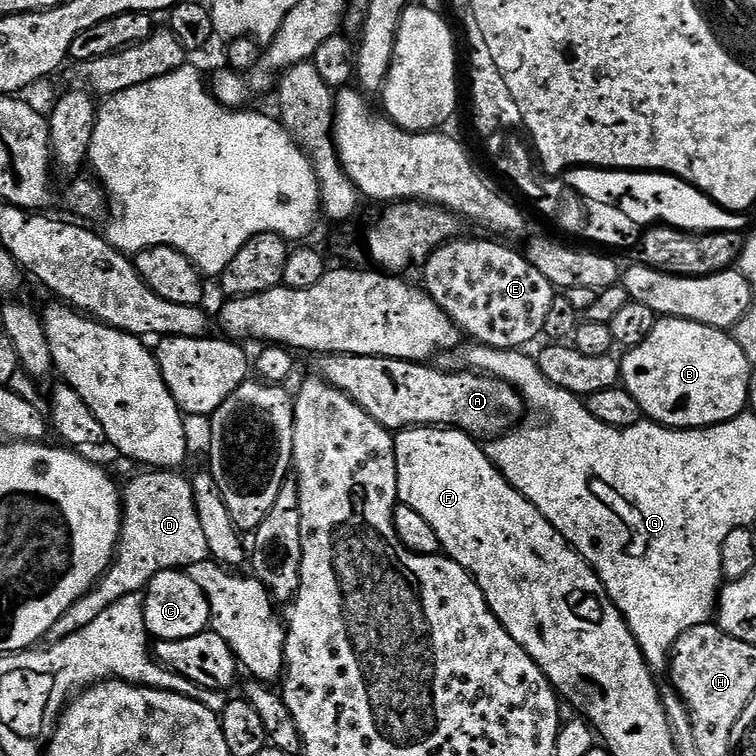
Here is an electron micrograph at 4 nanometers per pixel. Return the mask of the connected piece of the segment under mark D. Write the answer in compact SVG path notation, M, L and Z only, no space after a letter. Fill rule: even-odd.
M144 470L122 488L122 519L116 554L96 587L68 611L73 629L90 626L98 614L135 592L143 593L159 572L187 570L209 559L206 533L198 522L192 485L168 470Z

